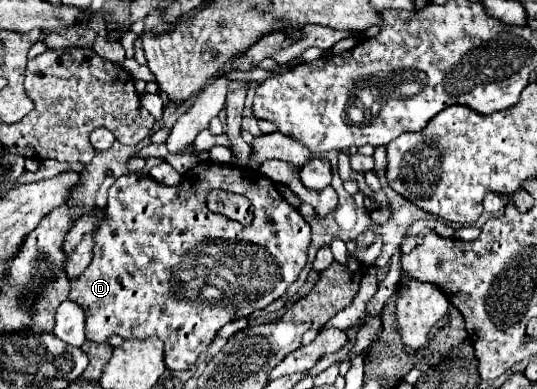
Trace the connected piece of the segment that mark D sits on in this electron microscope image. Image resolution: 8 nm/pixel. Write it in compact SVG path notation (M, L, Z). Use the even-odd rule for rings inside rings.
M199 162L197 166L193 166L189 172L185 172L183 182L177 186L165 186L155 182L149 174L143 172L131 172L125 174L121 178L115 180L115 184L109 188L109 202L105 206L105 218L101 220L101 224L95 228L93 232L93 260L91 264L85 268L85 272L71 282L71 292L69 292L69 300L79 304L85 312L85 336L91 342L105 342L109 336L119 334L121 338L149 338L149 336L157 336L163 340L165 344L165 366L169 370L189 370L199 354L215 340L217 332L227 324L233 322L237 318L245 318L249 314L253 314L255 310L263 310L265 306L269 306L273 300L281 298L287 288L299 278L299 272L303 270L305 262L307 262L307 248L309 248L309 224L303 220L303 216L285 202L285 198L279 194L277 186L273 180L269 180L267 176L263 176L257 170L245 168L245 166L235 166L235 164L217 164L217 162ZM211 190L225 190L225 192L235 192L241 194L245 198L251 200L253 208L255 208L255 218L251 222L251 226L241 226L239 222L233 222L225 216L217 216L207 208L207 194Z

